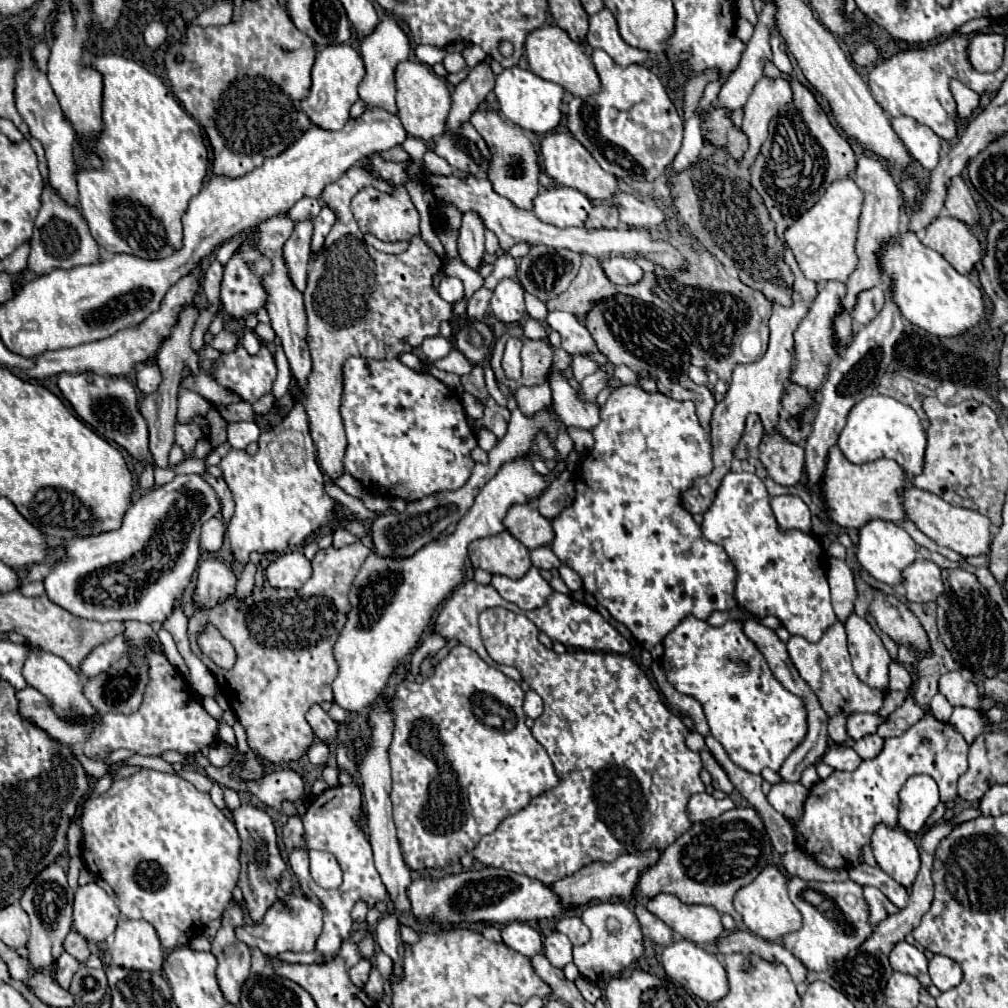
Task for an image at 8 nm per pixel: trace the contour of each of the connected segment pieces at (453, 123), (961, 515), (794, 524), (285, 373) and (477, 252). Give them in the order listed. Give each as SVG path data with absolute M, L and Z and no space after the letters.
M479 63L465 81L461 81L453 93L451 93L451 111L445 121L445 129L457 129L459 125L467 123L471 119L471 113L479 109L483 99L493 91L495 75L491 73L489 65Z
M903 487L901 497L903 497L905 517L911 519L915 523L915 527L919 531L923 531L929 539L933 539L937 545L949 547L949 549L961 553L963 557L981 555L981 553L989 551L989 545L991 545L991 533L989 533L991 521L985 515L981 515L981 513L977 513L973 509L953 507L947 501L943 501L939 495L917 489L917 487Z
M795 495L773 497L771 507L773 507L773 515L775 515L781 531L789 531L789 529L799 529L805 533L813 531L809 507L799 497L795 497Z
M278 337L275 338L274 345L276 348L275 360L277 366L277 377L273 384L272 394L275 397L275 402L277 402L286 394L288 387L291 385L292 373Z
M465 213L463 225L459 229L459 239L457 239L457 257L445 255L445 265L447 265L447 261L459 259L459 261L467 261L467 265L471 265L471 269L479 271L481 259L485 255L483 233L485 233L485 227L483 227L481 219L475 213Z

